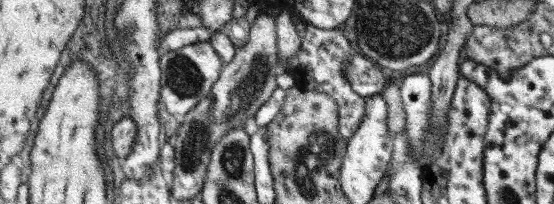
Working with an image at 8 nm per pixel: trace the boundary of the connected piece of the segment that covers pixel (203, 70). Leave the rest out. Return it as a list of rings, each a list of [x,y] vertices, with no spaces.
[[[196,42],[161,56],[163,80],[161,87],[161,101],[166,109],[179,118],[190,113],[203,99],[206,99],[213,90],[214,84],[220,79],[224,61],[208,42]]]

